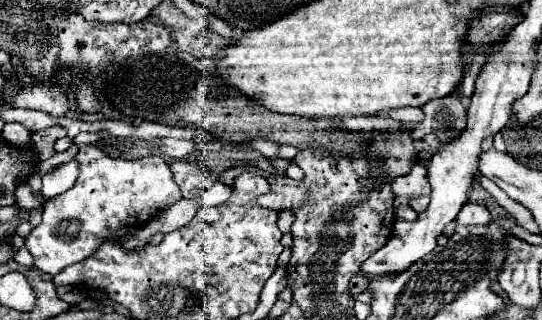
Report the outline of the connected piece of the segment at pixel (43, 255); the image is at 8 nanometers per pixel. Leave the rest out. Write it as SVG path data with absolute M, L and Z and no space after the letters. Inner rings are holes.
M85 144L79 146L77 160L81 160L81 174L75 186L45 204L43 222L23 242L35 258L35 266L51 276L91 256L97 244L109 238L119 226L145 226L153 216L181 198L181 190L173 182L171 166L163 156L123 160Z

